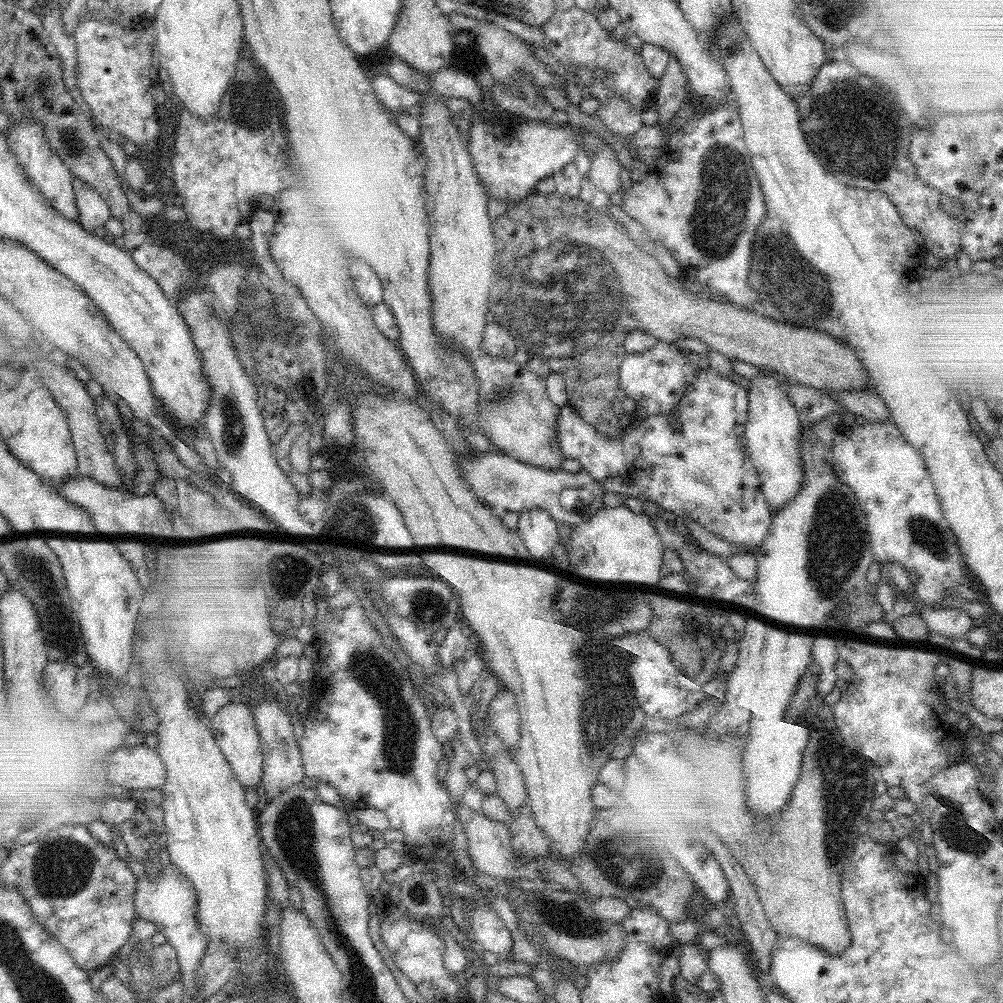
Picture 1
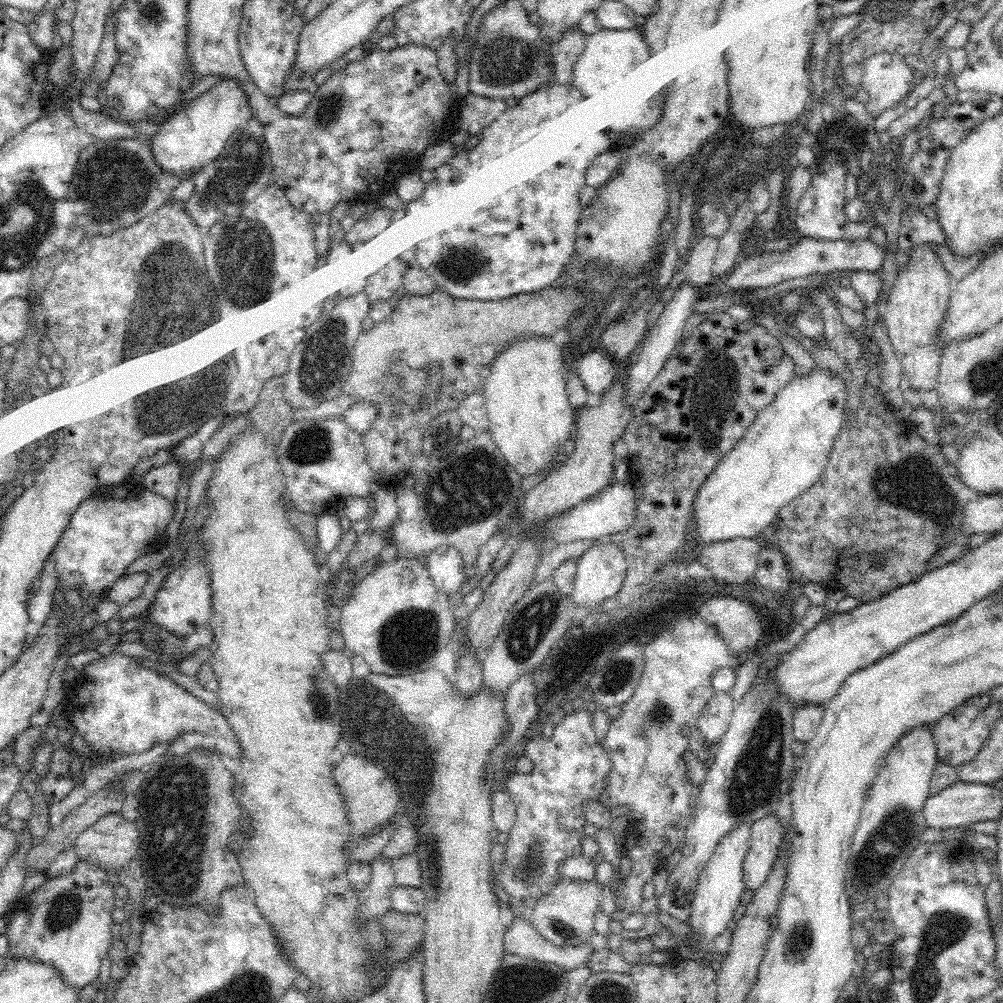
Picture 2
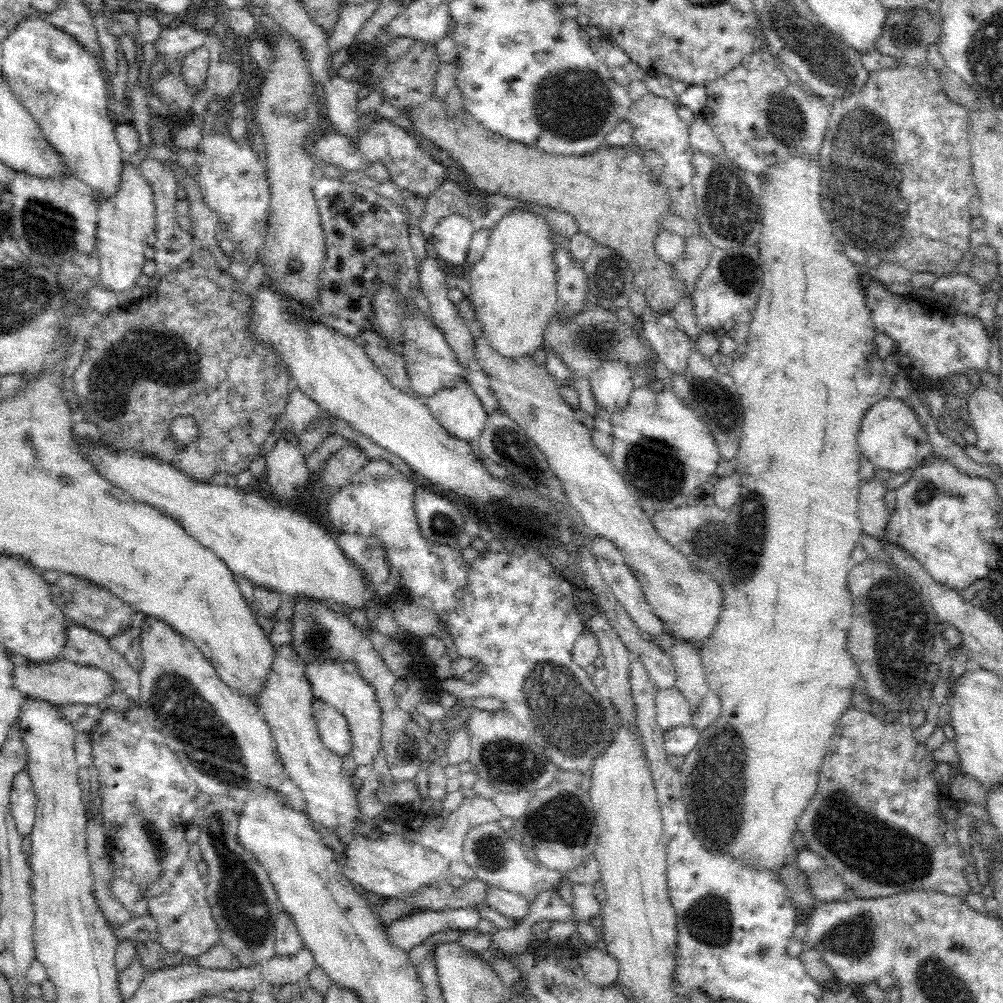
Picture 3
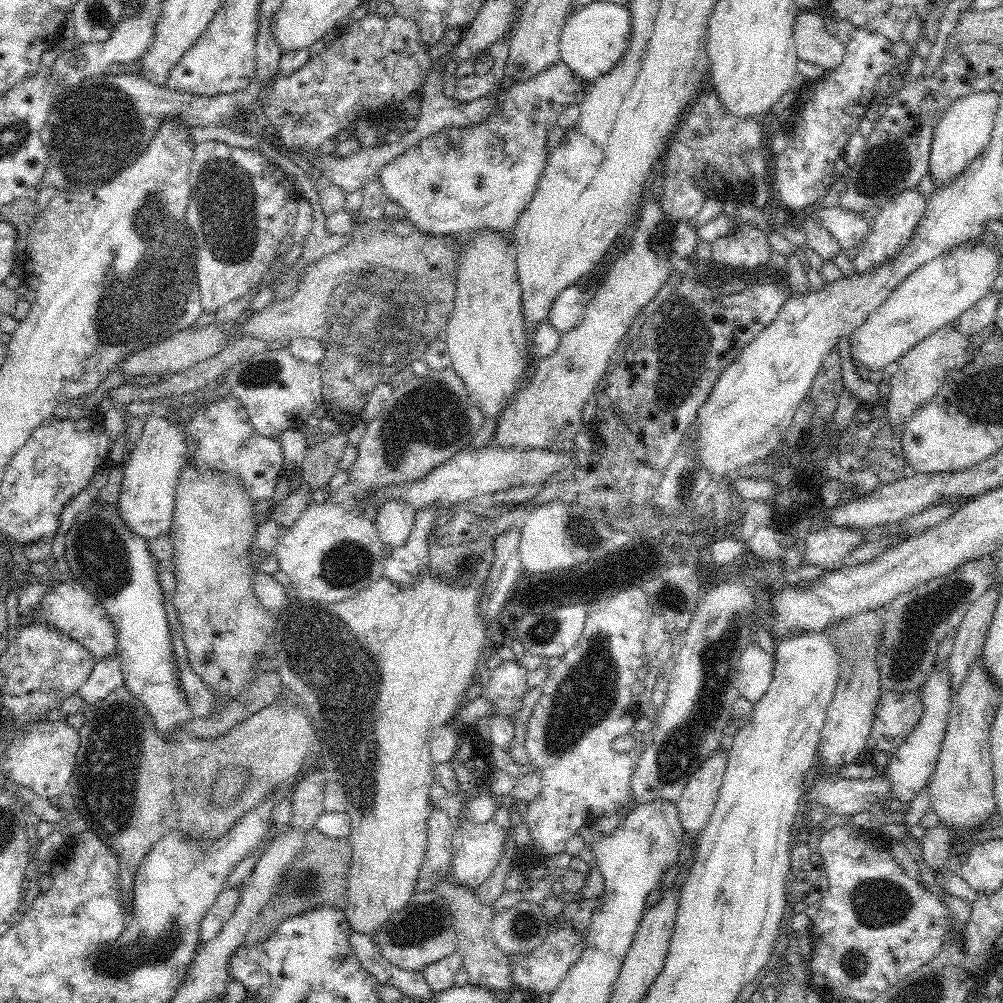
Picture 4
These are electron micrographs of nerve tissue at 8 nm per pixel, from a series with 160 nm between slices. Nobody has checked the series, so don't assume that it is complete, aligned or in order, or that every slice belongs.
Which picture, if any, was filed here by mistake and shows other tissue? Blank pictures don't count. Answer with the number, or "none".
none

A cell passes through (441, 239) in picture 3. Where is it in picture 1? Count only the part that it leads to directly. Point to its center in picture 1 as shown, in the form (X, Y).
(369, 288)

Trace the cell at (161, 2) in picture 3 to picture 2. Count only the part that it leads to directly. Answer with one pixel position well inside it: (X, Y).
(986, 71)

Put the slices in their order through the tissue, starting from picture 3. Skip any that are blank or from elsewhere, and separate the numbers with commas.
3, 2, 4, 1

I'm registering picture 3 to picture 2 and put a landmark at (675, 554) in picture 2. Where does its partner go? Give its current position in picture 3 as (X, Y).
(383, 417)

